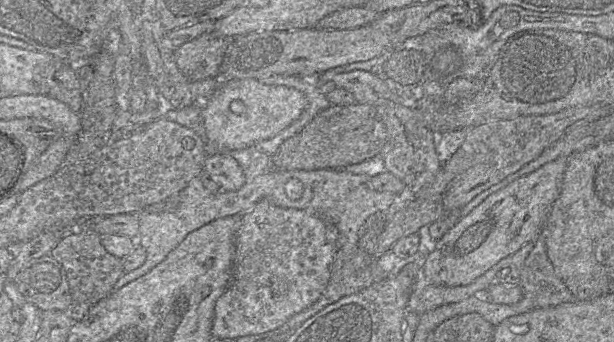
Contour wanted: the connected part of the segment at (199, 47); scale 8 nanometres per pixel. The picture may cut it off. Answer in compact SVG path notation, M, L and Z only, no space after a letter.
M216 32L203 34L174 50L174 60L189 82L219 77L231 38Z

